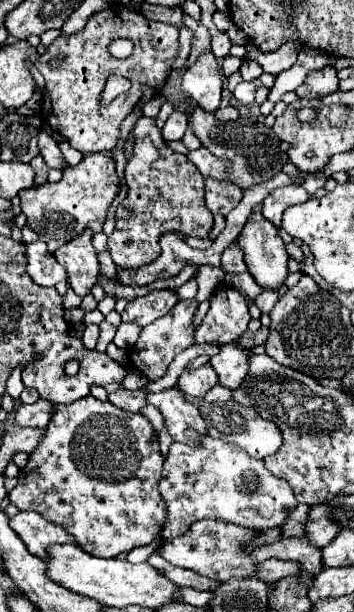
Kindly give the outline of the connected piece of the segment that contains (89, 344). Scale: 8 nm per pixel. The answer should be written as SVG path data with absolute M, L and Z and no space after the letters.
M86 324L86 328L81 337L83 345L88 349L95 349L99 338L99 325Z

